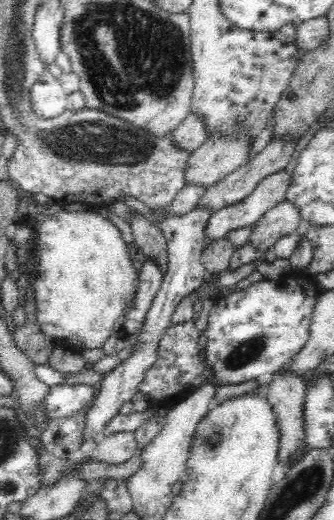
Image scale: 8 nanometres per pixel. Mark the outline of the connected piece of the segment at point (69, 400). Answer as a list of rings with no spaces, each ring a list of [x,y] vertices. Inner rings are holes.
[[[53,385],[43,399],[46,405],[45,415],[48,421],[69,417],[83,407],[91,405],[98,389],[93,385]]]

